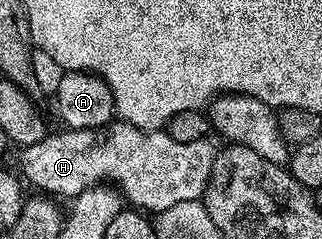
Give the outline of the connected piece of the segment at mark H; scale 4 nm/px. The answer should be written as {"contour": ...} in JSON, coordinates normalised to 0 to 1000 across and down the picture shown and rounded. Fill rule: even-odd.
{"contour":[[[348,510],[323,536],[193,548],[62,632],[71,640],[59,653],[56,715],[124,808],[227,828],[292,770],[335,770],[379,803],[398,858],[457,895],[497,895],[556,845],[615,837],[643,799],[674,649],[665,582],[537,594],[516,548],[453,552],[379,510]]]}

